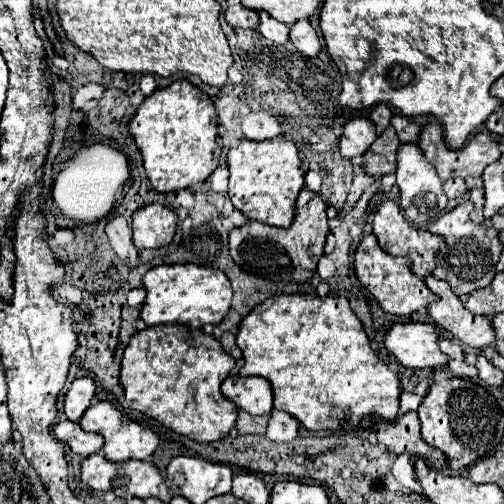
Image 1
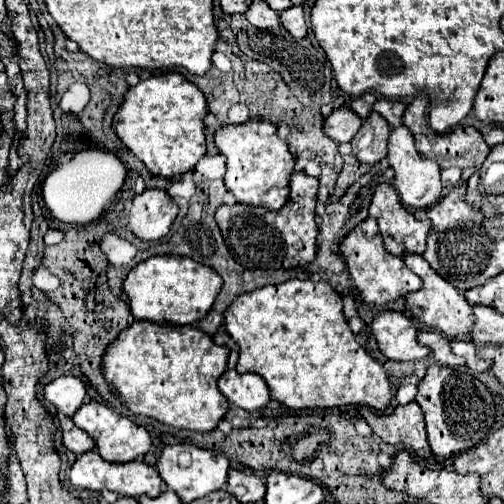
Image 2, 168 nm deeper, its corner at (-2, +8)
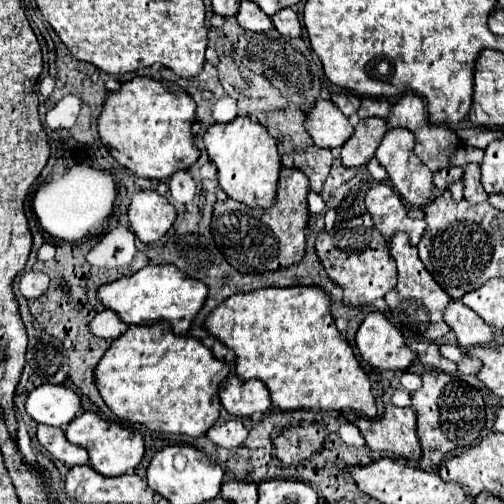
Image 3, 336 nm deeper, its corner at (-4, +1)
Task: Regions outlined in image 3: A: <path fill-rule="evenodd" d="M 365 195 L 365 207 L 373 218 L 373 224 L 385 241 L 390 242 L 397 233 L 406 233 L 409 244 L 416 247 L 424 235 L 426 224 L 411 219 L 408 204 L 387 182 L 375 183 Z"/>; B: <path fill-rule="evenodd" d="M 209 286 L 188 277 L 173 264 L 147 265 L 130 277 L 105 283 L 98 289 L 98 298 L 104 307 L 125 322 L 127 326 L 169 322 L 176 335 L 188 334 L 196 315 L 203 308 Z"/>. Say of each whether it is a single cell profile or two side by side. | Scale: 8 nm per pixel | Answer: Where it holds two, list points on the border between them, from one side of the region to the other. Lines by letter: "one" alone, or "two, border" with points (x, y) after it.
A: one
B: one

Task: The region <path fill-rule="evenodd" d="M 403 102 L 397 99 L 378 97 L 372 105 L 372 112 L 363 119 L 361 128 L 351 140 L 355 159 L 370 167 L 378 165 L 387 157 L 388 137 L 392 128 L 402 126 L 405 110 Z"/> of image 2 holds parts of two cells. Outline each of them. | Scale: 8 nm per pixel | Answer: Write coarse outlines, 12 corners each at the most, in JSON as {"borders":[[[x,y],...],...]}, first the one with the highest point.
{"borders":[[[379,96],[372,111],[390,127],[402,126],[405,107],[397,99]],[[370,112],[351,140],[355,159],[370,167],[387,157],[392,130]]]}

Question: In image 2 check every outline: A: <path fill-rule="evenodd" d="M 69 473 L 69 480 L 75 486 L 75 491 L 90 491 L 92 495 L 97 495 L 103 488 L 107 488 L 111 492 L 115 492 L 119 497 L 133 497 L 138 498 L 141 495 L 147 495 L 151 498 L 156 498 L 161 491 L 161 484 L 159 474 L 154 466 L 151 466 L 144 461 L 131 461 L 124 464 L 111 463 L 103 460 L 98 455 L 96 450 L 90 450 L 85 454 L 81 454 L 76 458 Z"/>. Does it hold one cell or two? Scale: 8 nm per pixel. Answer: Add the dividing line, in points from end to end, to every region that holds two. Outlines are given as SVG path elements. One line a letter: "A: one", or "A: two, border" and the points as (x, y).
A: one

